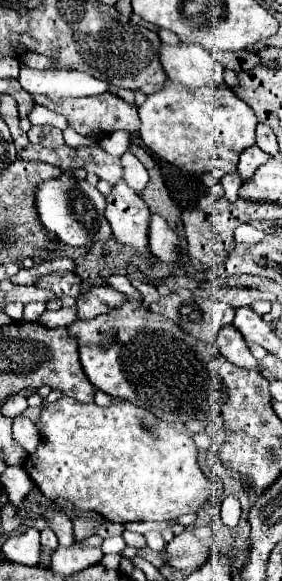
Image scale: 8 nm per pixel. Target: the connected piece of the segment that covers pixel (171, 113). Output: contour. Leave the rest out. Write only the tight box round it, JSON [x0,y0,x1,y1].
[138,81,256,175]

